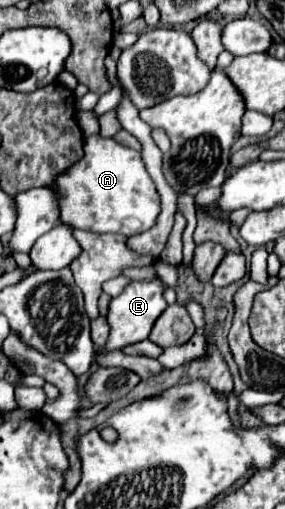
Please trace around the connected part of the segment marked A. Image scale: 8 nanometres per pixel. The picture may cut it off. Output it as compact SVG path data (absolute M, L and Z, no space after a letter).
M100 133L86 139L82 161L62 173L54 187L60 193L60 221L76 229L130 237L152 229L160 215L160 195L144 167L140 151L100 137Z

